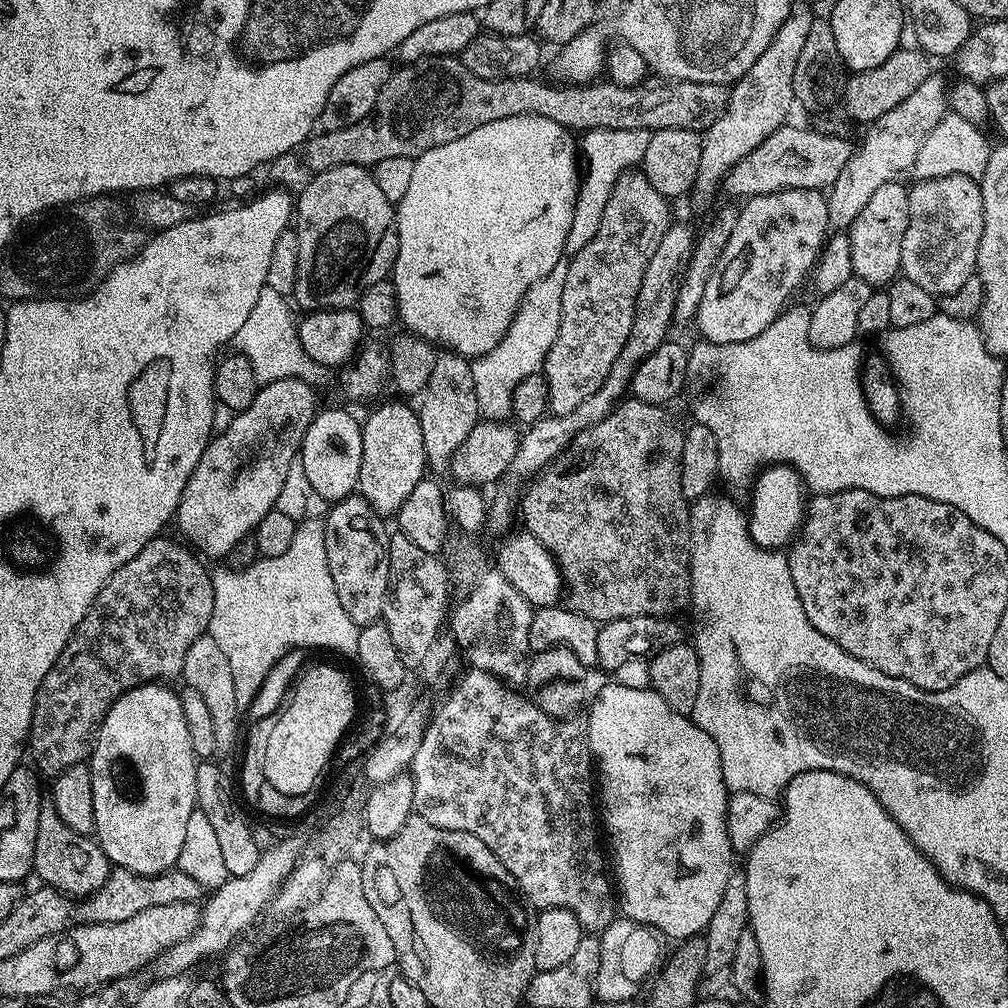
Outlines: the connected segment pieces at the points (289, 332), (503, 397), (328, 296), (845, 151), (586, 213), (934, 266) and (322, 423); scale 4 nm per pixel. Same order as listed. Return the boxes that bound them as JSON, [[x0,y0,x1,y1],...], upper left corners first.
[[234,286,318,385],[471,259,568,420],[294,166,398,313],[722,128,853,198],[565,128,652,258],[900,176,982,298],[298,408,364,502]]

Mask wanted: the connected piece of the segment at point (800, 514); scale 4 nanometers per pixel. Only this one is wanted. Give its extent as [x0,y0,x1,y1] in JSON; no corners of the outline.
[747,464,806,549]

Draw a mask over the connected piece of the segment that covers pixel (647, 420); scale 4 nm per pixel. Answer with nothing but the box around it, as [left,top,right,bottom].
[518,398,692,622]

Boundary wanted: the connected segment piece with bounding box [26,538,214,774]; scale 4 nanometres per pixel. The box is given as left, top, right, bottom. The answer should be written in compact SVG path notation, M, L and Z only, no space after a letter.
M164 539L146 542L141 552L134 554L126 566L119 568L105 582L98 598L94 598L90 610L86 610L82 622L78 622L66 642L58 662L54 662L50 674L42 678L26 745L41 773L55 774L75 764L85 763L93 751L96 732L112 703L123 692L129 692L139 684L172 682L168 680L175 676L177 679L184 671L186 650L194 646L199 636L208 632L214 610L212 572L204 569L205 561L191 547Z

